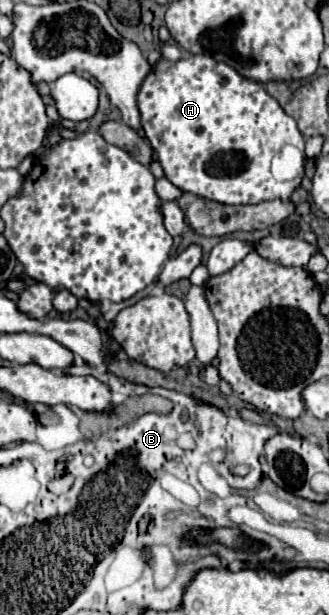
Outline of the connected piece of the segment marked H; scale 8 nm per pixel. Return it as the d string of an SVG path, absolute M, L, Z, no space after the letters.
M188 55L174 63L160 59L138 91L138 109L142 129L158 155L164 175L182 191L224 205L250 205L274 199L288 201L300 185L300 177L296 181L278 183L270 173L272 157L284 145L294 145L304 151L304 137L298 131L296 121L284 113L262 83L240 77L230 65L216 61L210 55Z

